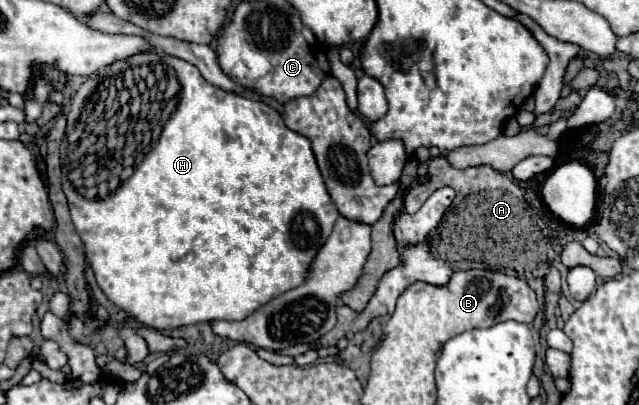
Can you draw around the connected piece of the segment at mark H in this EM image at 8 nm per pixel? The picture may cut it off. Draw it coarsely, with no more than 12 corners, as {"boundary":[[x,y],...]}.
{"boundary":[[172,55],[60,145],[98,287],[158,331],[302,285],[308,137]]}

